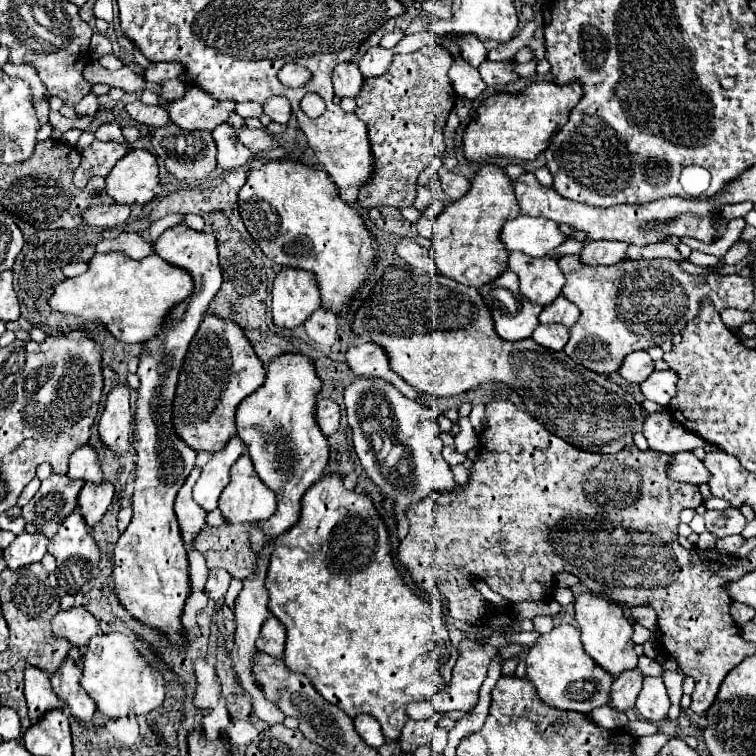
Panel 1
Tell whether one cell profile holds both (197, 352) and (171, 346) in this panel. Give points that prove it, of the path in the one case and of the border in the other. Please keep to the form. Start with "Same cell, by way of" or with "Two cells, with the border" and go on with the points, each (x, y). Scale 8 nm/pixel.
Two cells, with the border (175, 429), (173, 406), (178, 379), (188, 347), (207, 313)

